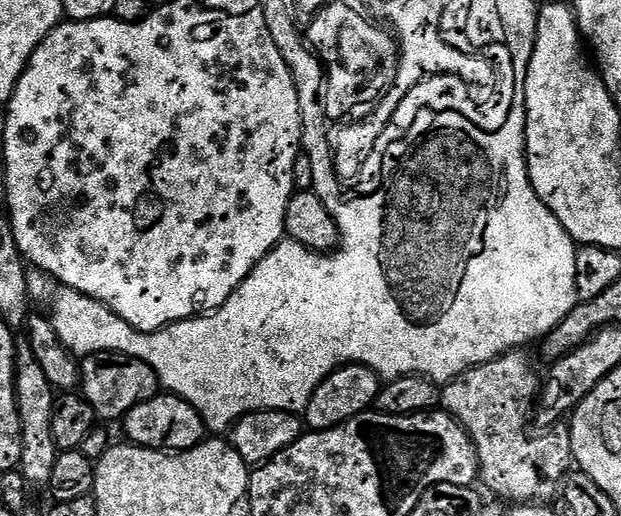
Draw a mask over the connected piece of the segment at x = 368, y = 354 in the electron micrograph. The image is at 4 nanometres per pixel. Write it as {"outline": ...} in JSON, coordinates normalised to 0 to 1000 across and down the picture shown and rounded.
{"outline":[[[833,186],[833,209],[826,209],[826,233],[820,233],[820,248],[813,248],[813,256],[807,256],[807,264],[775,264],[775,256],[755,256],[755,240],[736,240],[736,233],[704,233],[704,248],[697,248],[697,264],[689,264],[676,283],[671,285],[671,295],[646,295],[646,310],[633,310],[633,326],[620,326],[620,372],[594,372],[594,388],[575,388],[573,391],[556,393],[549,403],[549,395],[543,395],[543,372],[536,372],[536,345],[522,333],[510,333],[504,339],[504,364],[514,384],[520,384],[520,391],[527,399],[527,407],[533,407],[533,415],[539,422],[539,430],[549,448],[549,469],[546,479],[535,492],[520,488],[502,488],[494,484],[481,469],[459,461],[452,471],[430,490],[425,500],[411,516],[411,523],[404,523],[404,531],[377,566],[372,578],[366,578],[366,585],[359,595],[351,597],[341,609],[325,609],[311,614],[308,620],[290,620],[272,630],[271,636],[258,636],[253,643],[221,643],[206,628],[198,624],[198,616],[192,616],[169,589],[161,589],[153,578],[135,574],[130,566],[122,566],[108,556],[97,560],[98,568],[85,581],[85,607],[82,618],[85,622],[85,638],[89,647],[95,647],[95,655],[101,663],[101,671],[108,671],[108,678],[114,678],[118,688],[126,694],[135,694],[153,686],[155,682],[196,682],[211,694],[224,694],[224,702],[237,702],[237,709],[243,709],[243,717],[250,717],[250,725],[256,733],[261,754],[267,762],[295,771],[308,787],[314,787],[314,795],[320,795],[320,802],[327,810],[332,831],[343,841],[362,841],[374,831],[386,806],[395,806],[399,798],[428,798],[430,795],[443,795],[444,798],[469,798],[473,802],[490,800],[494,779],[501,779],[501,764],[507,764],[507,756],[528,733],[538,717],[549,713],[556,705],[589,705],[589,709],[605,721],[614,731],[615,738],[641,736],[644,729],[686,729],[691,736],[705,740],[721,740],[739,725],[746,725],[754,713],[763,713],[773,705],[781,705],[787,698],[797,698],[802,690],[812,690],[813,684],[828,678],[844,676],[845,667],[870,661],[882,651],[889,636],[897,634],[900,624],[907,624],[907,616],[913,616],[913,609],[919,609],[919,601],[931,589],[929,564],[926,562],[926,492],[931,484],[931,475],[913,453],[913,446],[900,430],[900,422],[894,422],[894,415],[887,415],[887,407],[868,384],[868,376],[862,376],[858,357],[852,351],[852,312],[845,306],[845,186]]]}

